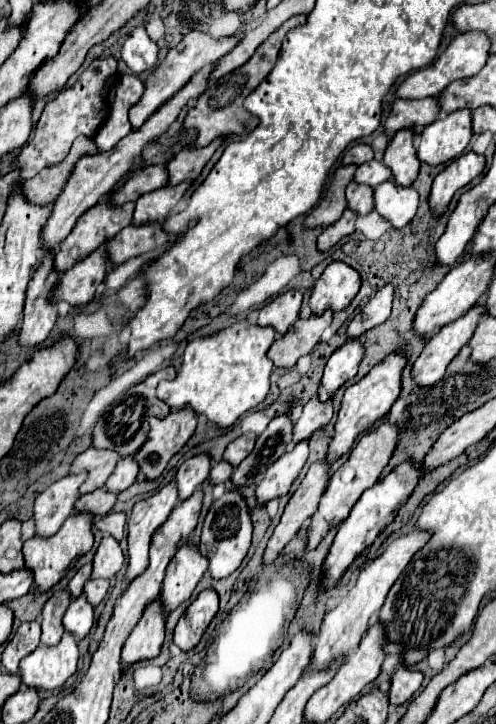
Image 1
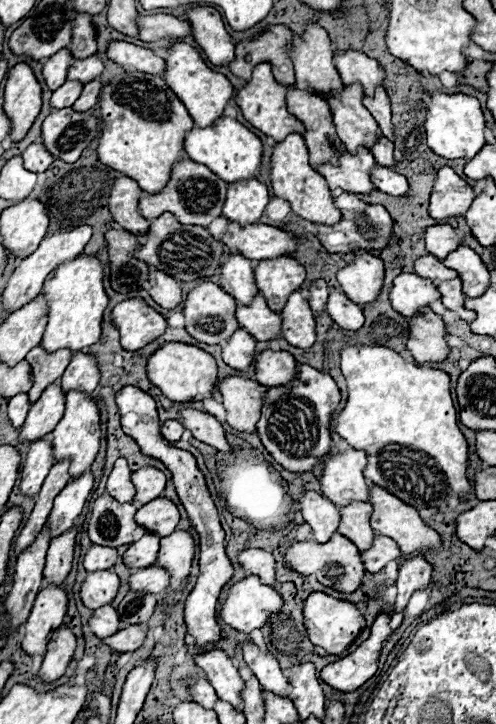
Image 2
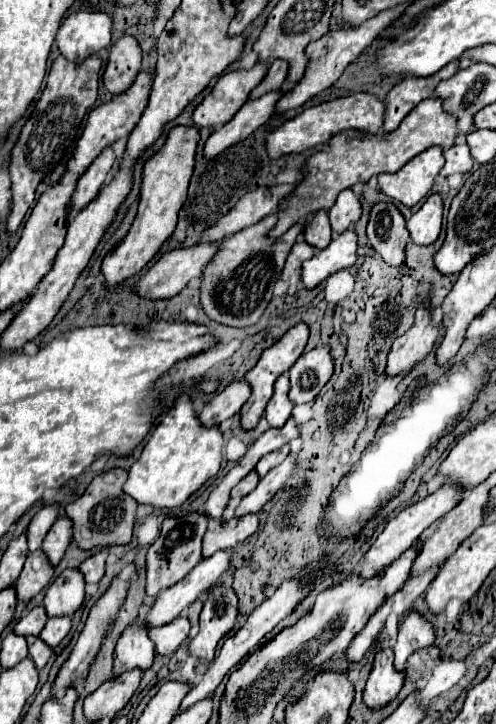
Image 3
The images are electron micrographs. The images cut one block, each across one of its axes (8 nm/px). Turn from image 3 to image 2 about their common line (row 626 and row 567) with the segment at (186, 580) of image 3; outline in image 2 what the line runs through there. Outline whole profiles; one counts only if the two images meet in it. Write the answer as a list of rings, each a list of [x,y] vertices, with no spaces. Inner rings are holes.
[[[156,566],[150,568],[140,568],[128,578],[128,586],[134,592],[144,592],[144,594],[160,594],[168,588],[170,576]]]

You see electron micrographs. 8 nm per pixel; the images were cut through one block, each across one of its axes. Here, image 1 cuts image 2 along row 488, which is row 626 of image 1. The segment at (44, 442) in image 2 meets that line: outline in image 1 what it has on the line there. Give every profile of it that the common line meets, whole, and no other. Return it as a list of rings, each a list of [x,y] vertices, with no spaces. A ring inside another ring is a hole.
[[[24,622],[16,634],[12,636],[12,640],[8,642],[8,646],[4,648],[2,654],[2,666],[8,674],[16,674],[18,672],[18,662],[32,654],[40,644],[40,622]]]

